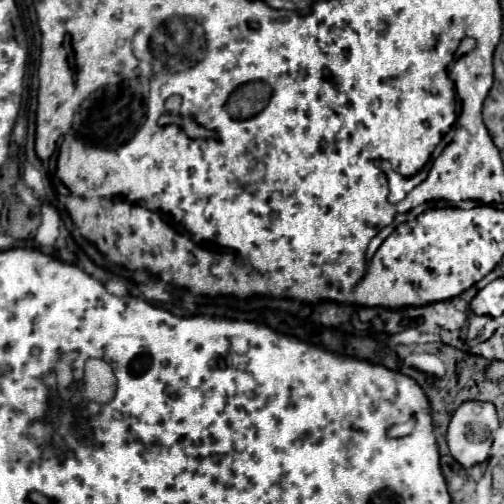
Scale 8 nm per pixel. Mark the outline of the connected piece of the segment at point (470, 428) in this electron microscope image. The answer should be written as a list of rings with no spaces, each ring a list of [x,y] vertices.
[[[462,403],[448,427],[448,447],[462,467],[472,467],[490,457],[492,433],[498,429],[498,413],[492,403]]]

